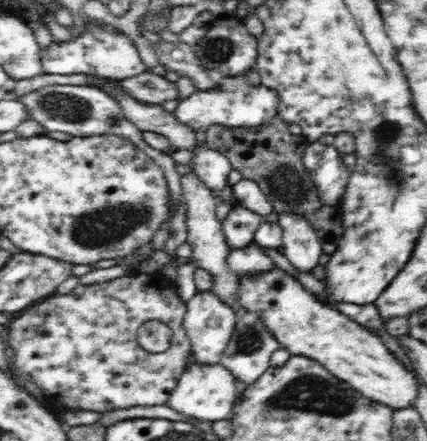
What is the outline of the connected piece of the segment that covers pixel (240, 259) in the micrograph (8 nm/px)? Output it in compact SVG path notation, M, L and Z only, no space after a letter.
M253 241L244 249L231 250L227 256L226 264L232 272L239 275L263 273L276 267L266 254L267 249Z

